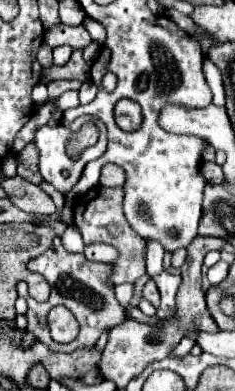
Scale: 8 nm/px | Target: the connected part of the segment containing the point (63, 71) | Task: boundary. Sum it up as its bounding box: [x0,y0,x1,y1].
[41,51,89,85]

